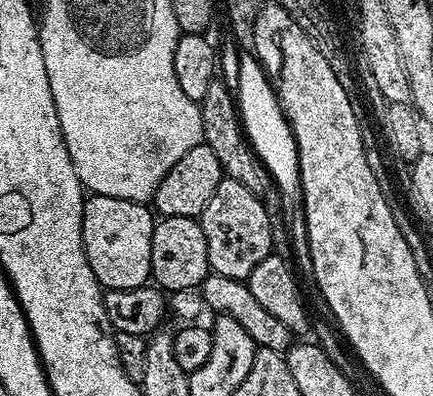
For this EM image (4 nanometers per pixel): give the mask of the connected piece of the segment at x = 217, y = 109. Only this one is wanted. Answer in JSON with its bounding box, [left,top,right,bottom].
[199,80,278,204]

